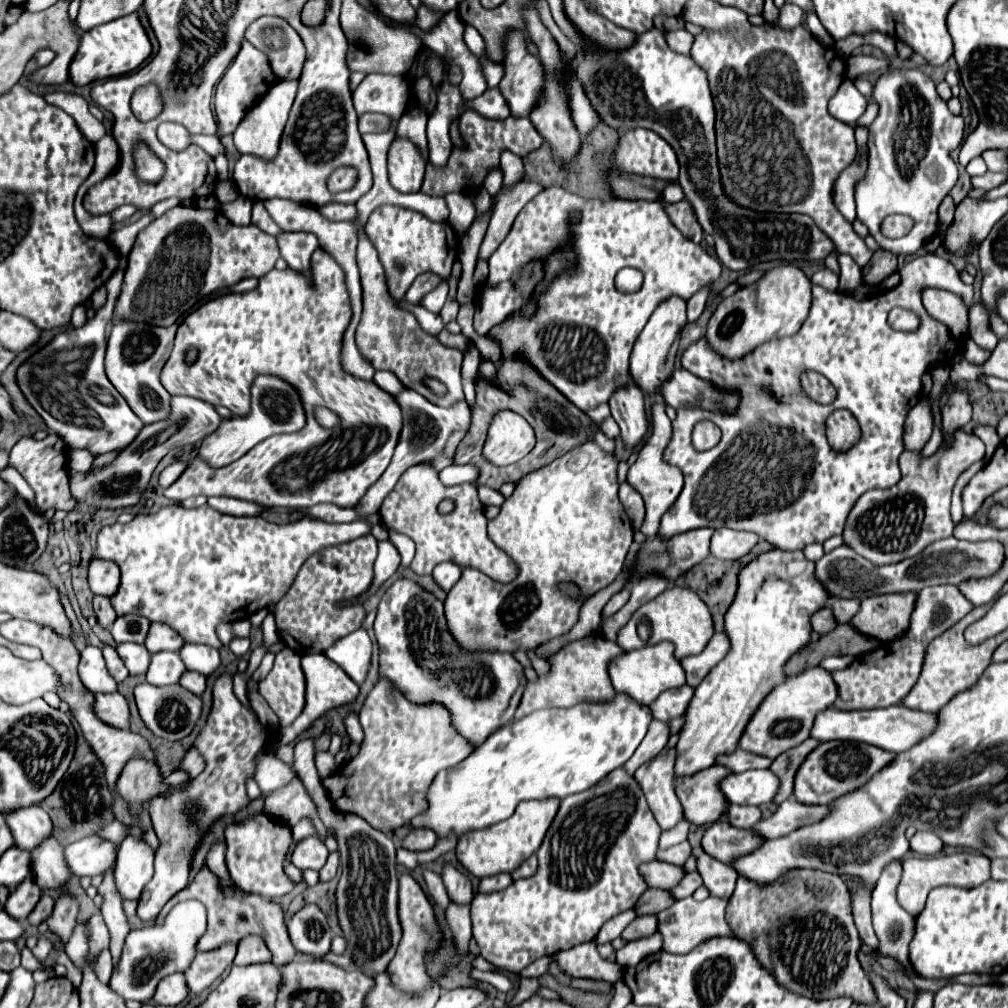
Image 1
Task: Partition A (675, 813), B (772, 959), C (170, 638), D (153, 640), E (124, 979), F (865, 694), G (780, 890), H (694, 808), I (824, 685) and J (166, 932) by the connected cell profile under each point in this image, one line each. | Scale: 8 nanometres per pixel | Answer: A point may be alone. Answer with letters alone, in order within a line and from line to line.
A
B G
C D
E J
F
H
I

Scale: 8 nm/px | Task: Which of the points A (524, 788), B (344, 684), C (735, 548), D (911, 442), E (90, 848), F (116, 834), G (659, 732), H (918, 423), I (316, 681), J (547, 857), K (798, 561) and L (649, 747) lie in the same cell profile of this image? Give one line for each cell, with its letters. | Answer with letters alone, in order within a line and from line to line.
A
B I
C
D H
E
F
G L
J
K

